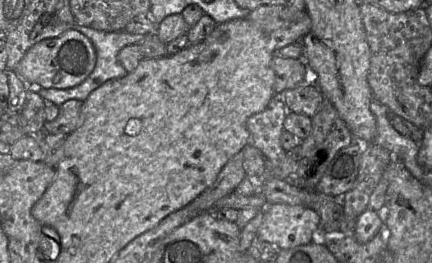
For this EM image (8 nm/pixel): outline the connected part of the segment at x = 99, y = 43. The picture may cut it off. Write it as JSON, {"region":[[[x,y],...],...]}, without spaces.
{"region":[[[77,24],[75,25],[74,29],[76,29],[84,36],[86,36],[93,44],[96,51],[96,65],[93,71],[91,72],[91,74],[85,79],[85,81],[76,87],[68,89],[42,88],[37,92],[45,101],[52,102],[57,106],[61,106],[64,102],[71,99],[76,99],[84,102],[88,98],[91,92],[99,88],[108,80],[119,79],[126,76],[128,73],[119,62],[118,53],[122,48],[128,45],[133,45],[133,44],[139,45],[142,42],[142,40],[144,40],[146,35],[146,34],[131,34],[131,33],[126,33],[124,31],[103,32],[84,26],[78,26]]]}

